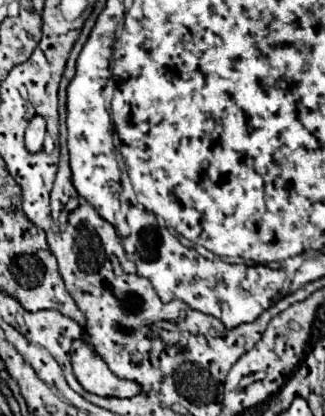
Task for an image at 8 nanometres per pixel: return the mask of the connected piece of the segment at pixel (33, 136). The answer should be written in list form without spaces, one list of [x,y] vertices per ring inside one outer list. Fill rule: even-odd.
[[[35,115],[31,121],[29,121],[29,127],[25,131],[25,145],[31,153],[39,151],[43,147],[43,139],[45,139],[45,119],[41,115]]]

